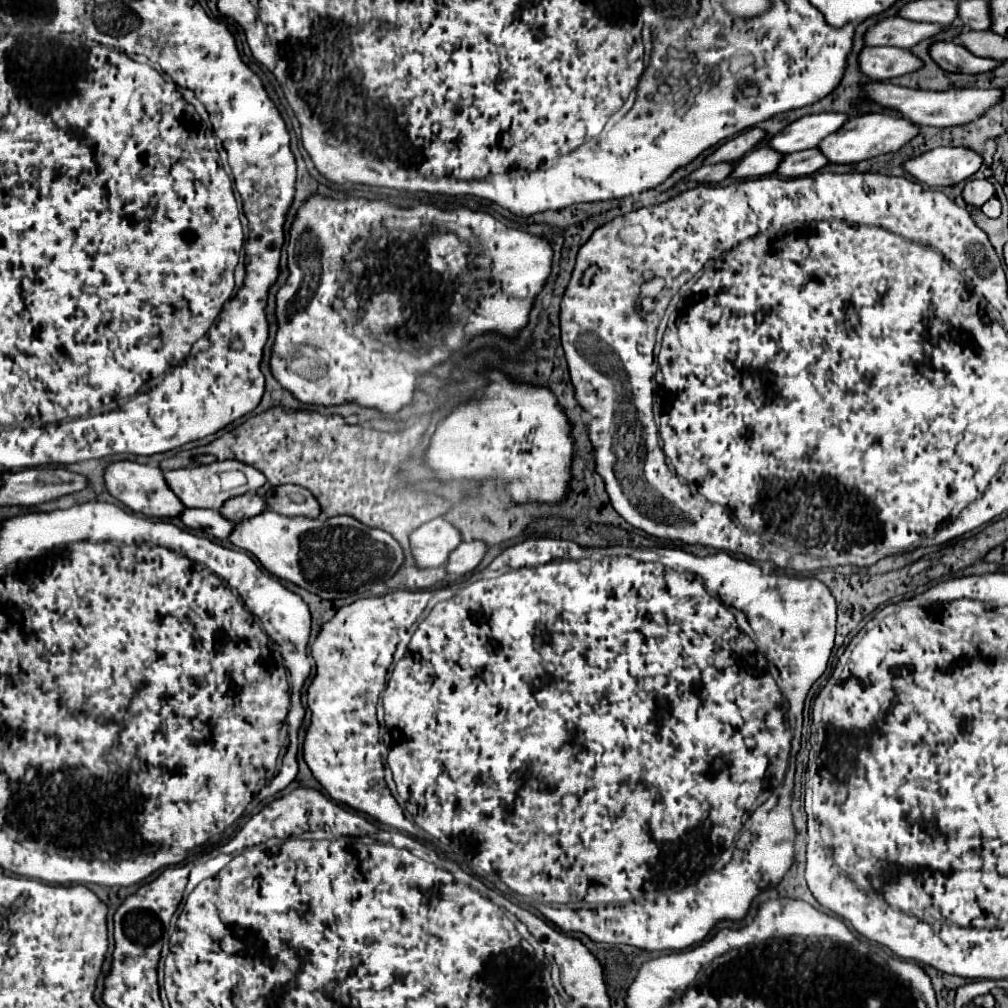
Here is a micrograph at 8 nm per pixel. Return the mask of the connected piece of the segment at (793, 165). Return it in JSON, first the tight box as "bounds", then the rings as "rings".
{"bounds":[775,149,829,177],"rings":[[[807,149],[807,151],[797,151],[793,155],[785,155],[777,165],[775,173],[781,177],[803,177],[819,171],[827,163],[829,161],[823,157],[821,151]]]}

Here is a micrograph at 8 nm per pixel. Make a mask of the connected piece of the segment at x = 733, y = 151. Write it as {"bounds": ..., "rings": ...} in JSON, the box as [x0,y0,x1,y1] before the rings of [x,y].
{"bounds":[705,127,765,165],"rings":[[[751,127],[751,129],[745,129],[743,133],[739,133],[737,137],[725,141],[719,149],[715,149],[711,155],[705,157],[705,165],[711,165],[711,163],[731,163],[731,161],[737,161],[741,157],[745,157],[759,139],[765,137],[765,131],[757,129],[757,127]]]}

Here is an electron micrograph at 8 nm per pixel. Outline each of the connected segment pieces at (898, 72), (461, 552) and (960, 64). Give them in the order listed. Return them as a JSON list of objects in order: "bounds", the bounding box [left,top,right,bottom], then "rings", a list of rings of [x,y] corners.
[{"bounds":[857,47,923,81],"rings":[[[865,47],[857,55],[859,71],[873,81],[887,81],[919,69],[923,63],[911,51],[899,47]]]},{"bounds":[445,541,487,577],"rings":[[[473,541],[473,543],[461,543],[449,555],[449,559],[445,563],[447,573],[453,575],[453,577],[463,577],[463,575],[471,573],[479,565],[479,561],[483,559],[485,551],[487,551],[485,543],[477,543],[477,541]]]},{"bounds":[929,41,997,73],"rings":[[[935,41],[929,45],[931,59],[945,71],[951,73],[983,73],[997,67],[997,61],[977,57],[965,47],[947,41]]]}]

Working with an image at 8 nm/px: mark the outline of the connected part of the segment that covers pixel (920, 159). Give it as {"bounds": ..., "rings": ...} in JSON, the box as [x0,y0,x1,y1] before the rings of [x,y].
{"bounds":[901,147,981,187],"rings":[[[939,147],[907,159],[901,167],[929,187],[947,187],[969,179],[981,167],[981,155],[967,147]]]}

